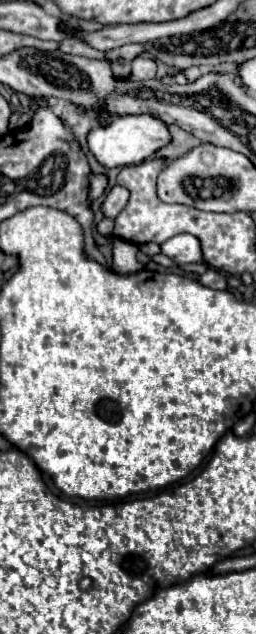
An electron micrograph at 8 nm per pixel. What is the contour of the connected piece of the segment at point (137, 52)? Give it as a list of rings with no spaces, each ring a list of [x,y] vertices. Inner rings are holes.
[[[125,44],[123,48],[115,48],[113,52],[107,52],[107,60],[109,62],[115,62],[115,60],[119,60],[119,58],[123,58],[123,60],[133,60],[133,58],[137,58],[137,56],[141,56],[145,52],[145,48],[141,46],[141,44]]]

